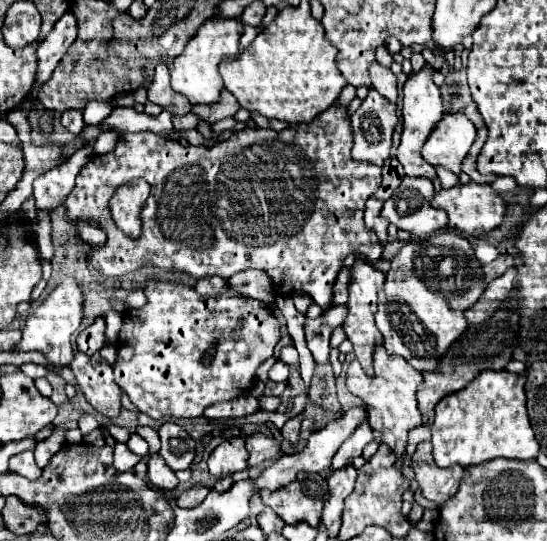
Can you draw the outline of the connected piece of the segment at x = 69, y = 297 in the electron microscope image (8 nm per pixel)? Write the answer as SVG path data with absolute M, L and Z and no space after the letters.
M72 277L64 279L36 309L32 309L22 329L22 341L18 343L16 351L42 351L56 369L68 367L70 359L74 357L70 339L72 339L72 333L82 323L82 317L84 317L82 309L84 309L82 287Z

